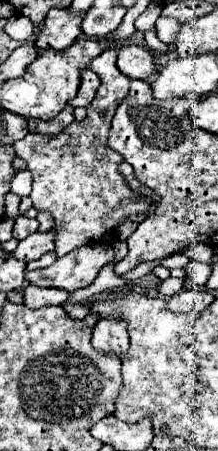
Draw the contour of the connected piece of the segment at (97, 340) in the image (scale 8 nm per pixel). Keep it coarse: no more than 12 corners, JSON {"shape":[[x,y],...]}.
{"shape":[[101,317],[91,343],[121,355],[129,345],[125,319]]}

